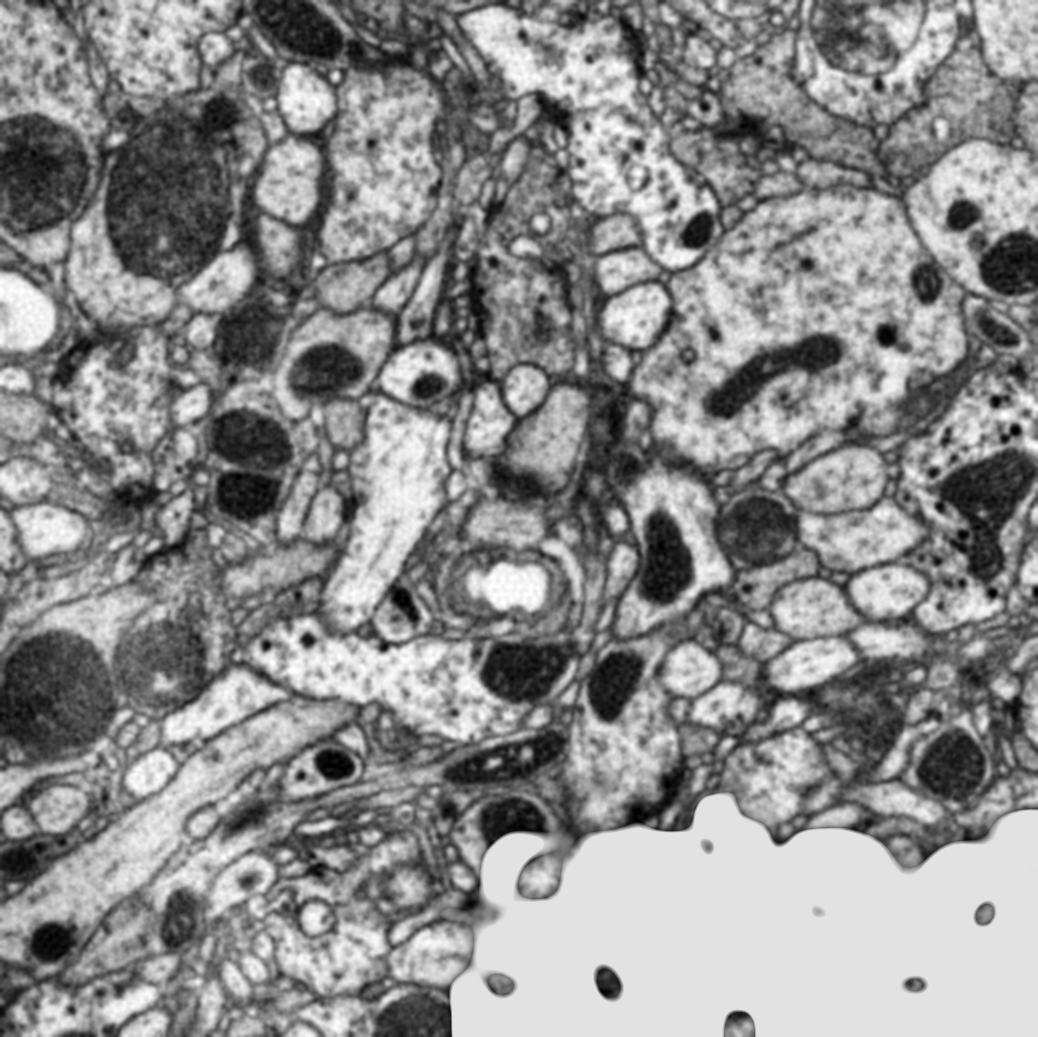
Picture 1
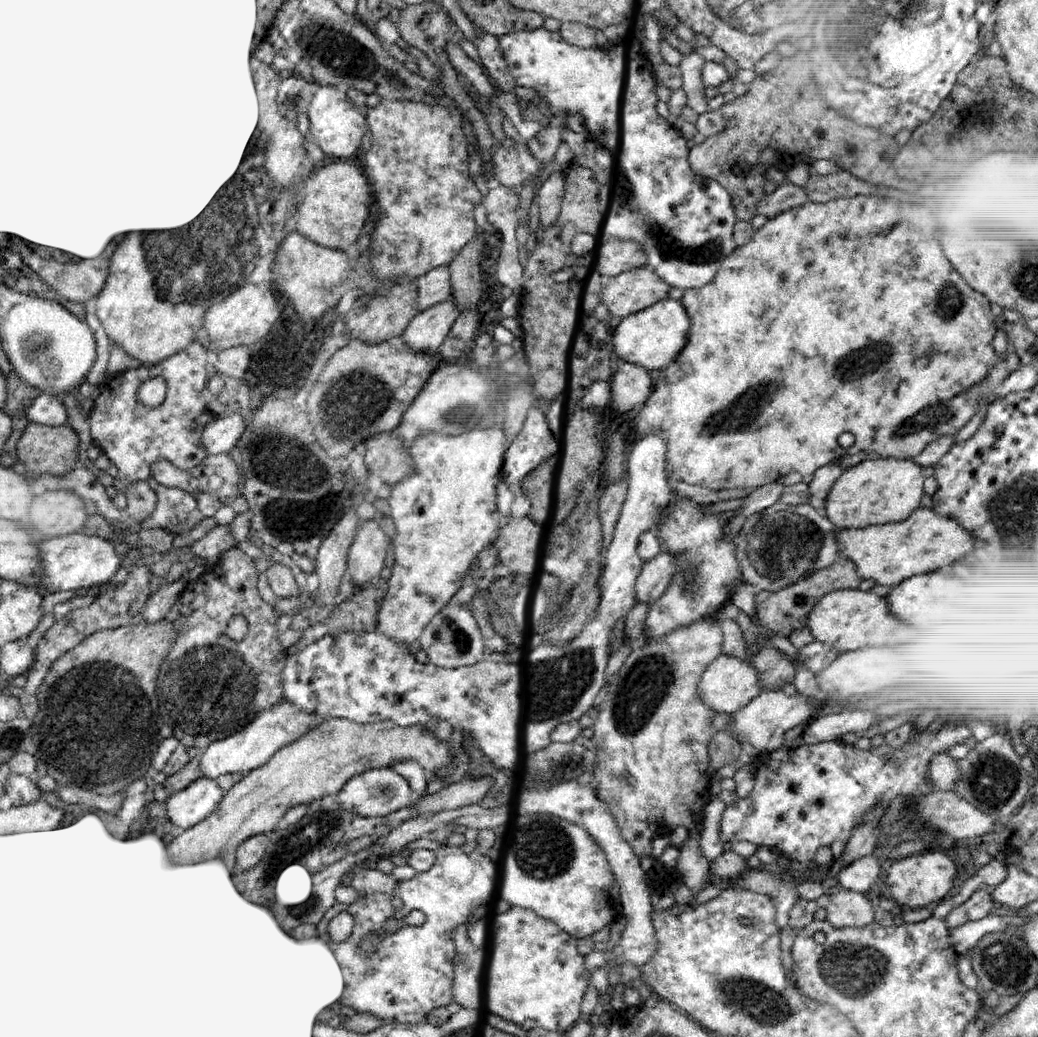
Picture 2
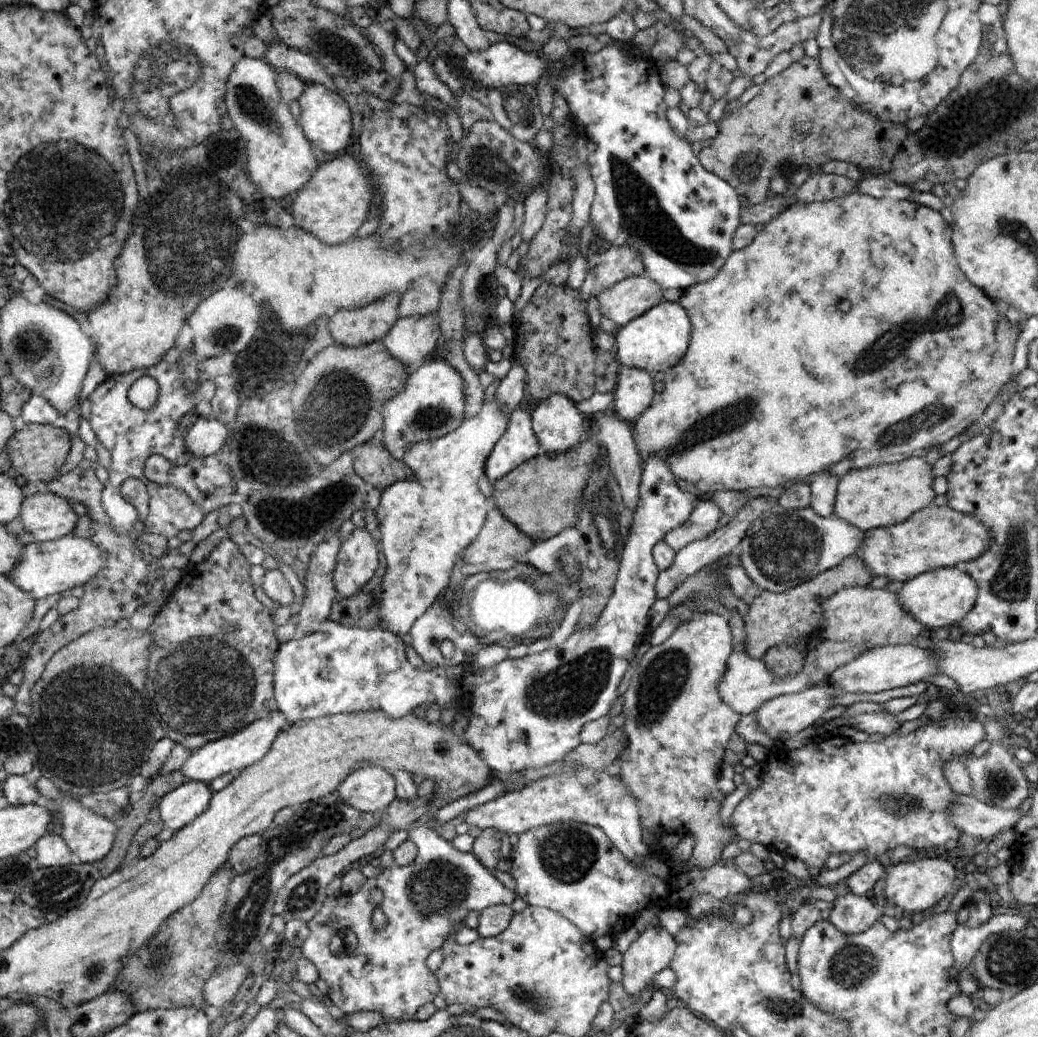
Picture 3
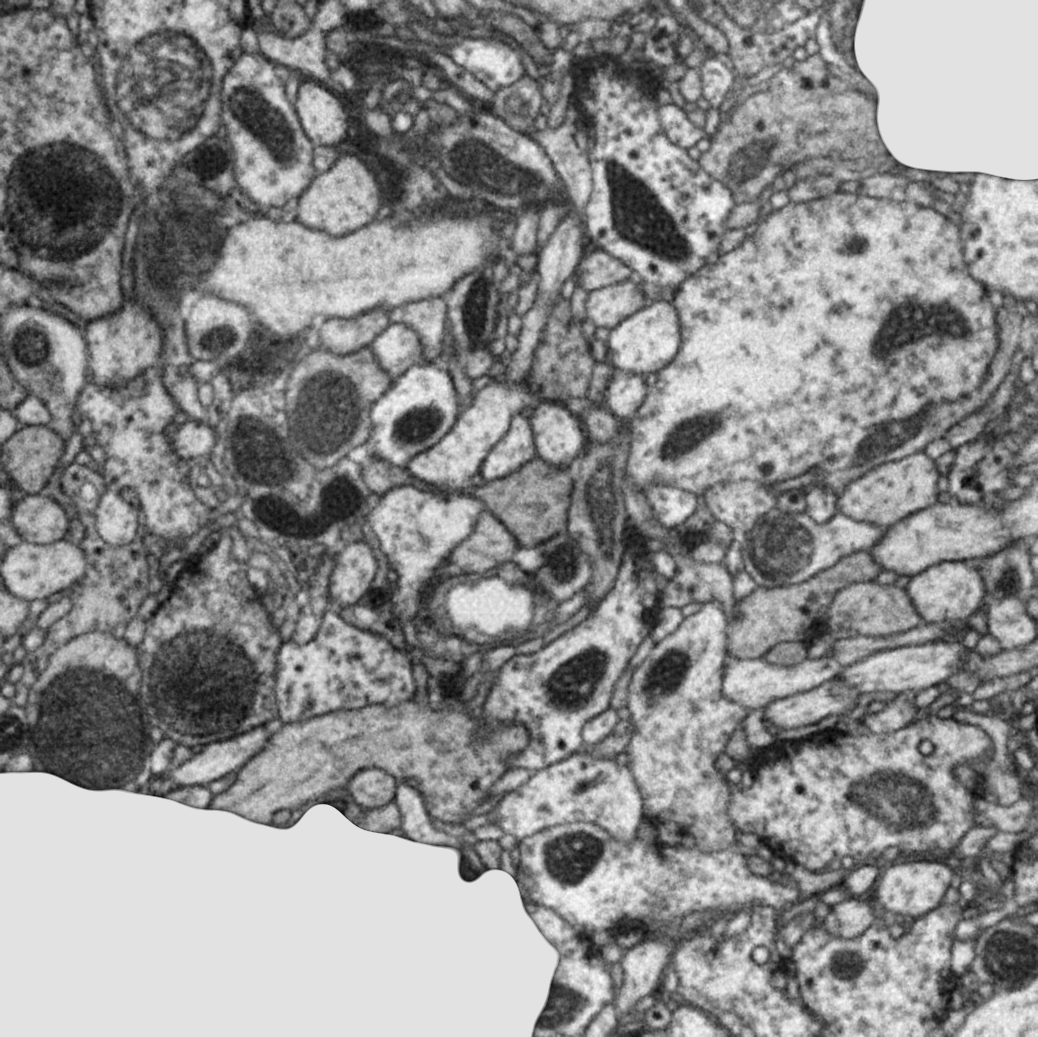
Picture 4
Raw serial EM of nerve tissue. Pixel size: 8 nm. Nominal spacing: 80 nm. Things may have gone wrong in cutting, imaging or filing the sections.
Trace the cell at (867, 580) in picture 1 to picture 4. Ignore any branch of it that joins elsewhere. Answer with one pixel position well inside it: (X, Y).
(952, 591)

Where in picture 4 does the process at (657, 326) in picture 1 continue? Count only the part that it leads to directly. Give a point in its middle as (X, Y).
(646, 343)

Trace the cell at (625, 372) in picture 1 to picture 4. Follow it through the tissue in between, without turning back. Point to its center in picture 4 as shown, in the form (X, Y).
(626, 393)

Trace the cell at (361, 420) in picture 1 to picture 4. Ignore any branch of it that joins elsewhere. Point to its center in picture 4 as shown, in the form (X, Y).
(382, 478)

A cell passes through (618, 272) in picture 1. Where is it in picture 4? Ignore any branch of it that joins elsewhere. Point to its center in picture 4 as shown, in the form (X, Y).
(608, 307)

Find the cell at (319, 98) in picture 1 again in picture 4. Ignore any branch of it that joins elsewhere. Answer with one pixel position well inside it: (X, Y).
(325, 120)

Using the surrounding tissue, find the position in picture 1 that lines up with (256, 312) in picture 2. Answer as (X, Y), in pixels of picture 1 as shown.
(218, 285)

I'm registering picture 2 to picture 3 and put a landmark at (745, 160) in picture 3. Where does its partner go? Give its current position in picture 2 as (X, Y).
(735, 158)

